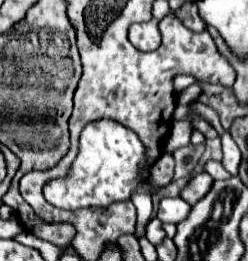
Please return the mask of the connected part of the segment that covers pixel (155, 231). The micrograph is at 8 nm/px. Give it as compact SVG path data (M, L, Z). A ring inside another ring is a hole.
M152 218L146 226L146 238L152 242L152 244L160 244L162 238L164 238L164 230L162 230L162 222L158 218Z

